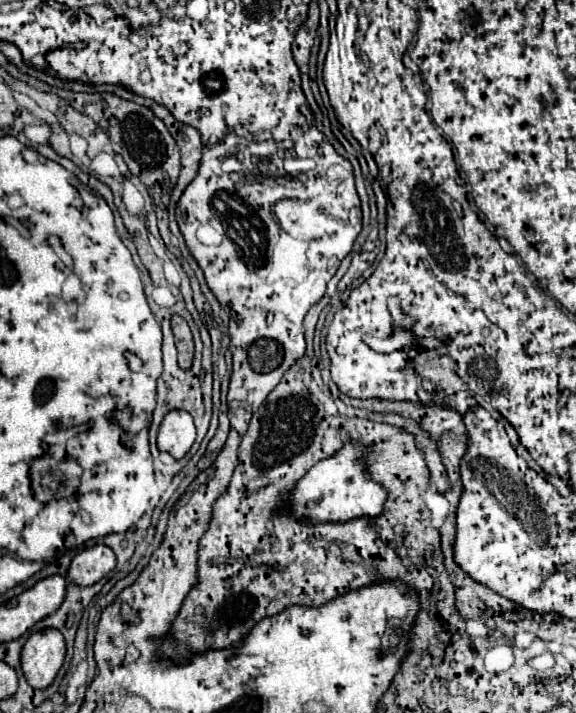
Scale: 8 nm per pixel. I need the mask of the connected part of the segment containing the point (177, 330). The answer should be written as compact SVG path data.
M174 315L172 317L172 331L176 337L176 347L178 347L178 365L182 369L190 369L192 357L194 357L194 343L192 343L190 327L180 315Z

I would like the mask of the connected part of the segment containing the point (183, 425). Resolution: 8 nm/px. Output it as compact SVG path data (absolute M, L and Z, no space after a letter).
M174 409L164 417L158 431L158 449L170 453L174 459L182 459L196 439L196 427L190 413Z

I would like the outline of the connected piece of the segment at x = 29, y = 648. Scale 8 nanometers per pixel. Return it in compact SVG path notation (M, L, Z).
M56 629L32 633L22 649L22 671L34 689L46 689L58 675L66 655L64 637Z

